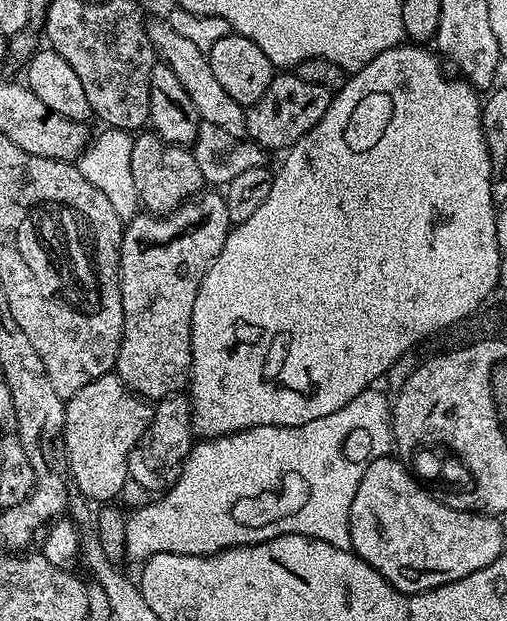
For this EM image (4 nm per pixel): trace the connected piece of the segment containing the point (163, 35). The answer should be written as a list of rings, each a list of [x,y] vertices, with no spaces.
[[[151,22],[147,26],[146,32],[154,47],[155,56],[161,62],[169,65],[172,73],[176,73],[176,77],[180,77],[180,85],[184,85],[188,97],[192,97],[192,105],[196,105],[202,121],[220,125],[220,129],[224,129],[224,133],[232,133],[232,137],[247,138],[245,110],[241,103],[232,101],[232,97],[228,97],[228,93],[224,93],[220,81],[216,81],[216,76],[212,73],[209,54],[196,49],[196,45],[192,45],[192,41],[180,37],[180,33],[176,33],[176,29],[172,29],[169,22]]]

